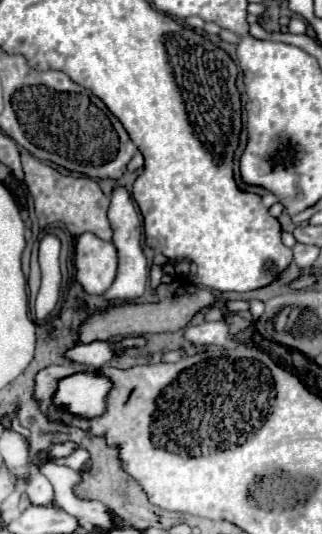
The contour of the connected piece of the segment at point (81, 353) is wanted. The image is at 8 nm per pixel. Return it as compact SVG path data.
M133 337L133 339L123 339L117 345L111 345L107 341L95 341L91 345L75 345L73 349L69 349L67 357L77 361L77 363L89 365L89 367L101 367L115 353L121 353L121 349L127 345L145 345L145 341L141 337Z

